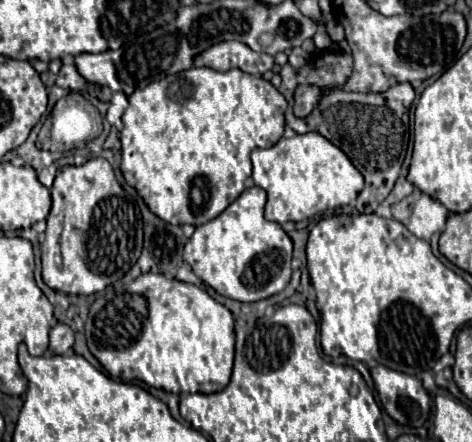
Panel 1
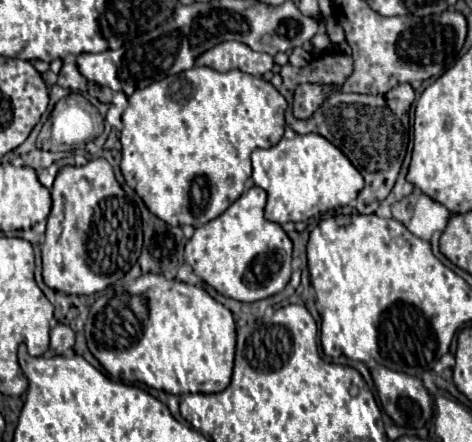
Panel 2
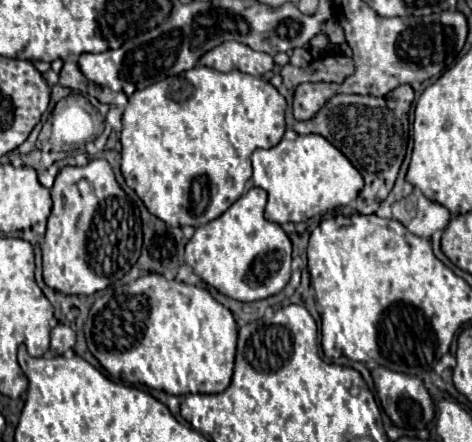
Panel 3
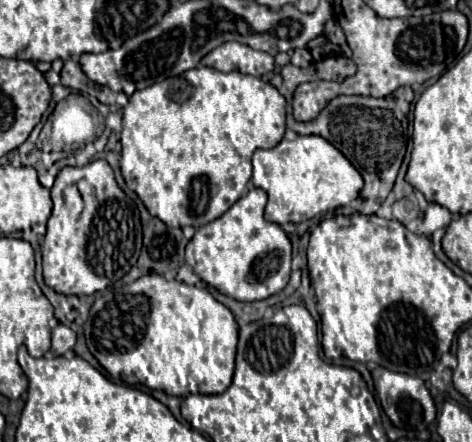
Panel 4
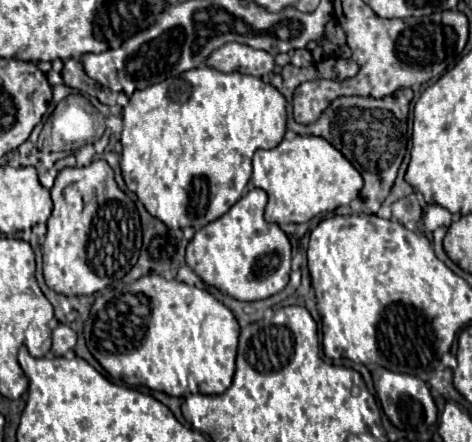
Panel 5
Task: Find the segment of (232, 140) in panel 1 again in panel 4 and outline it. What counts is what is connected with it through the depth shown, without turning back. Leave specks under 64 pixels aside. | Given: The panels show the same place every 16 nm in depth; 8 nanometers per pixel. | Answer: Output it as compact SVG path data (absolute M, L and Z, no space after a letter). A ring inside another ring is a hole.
M198 66L198 68L192 68L184 74L180 74L180 76L172 76L172 78L166 78L162 82L156 82L144 90L136 90L128 100L128 106L124 108L122 122L124 122L124 128L120 134L122 145L120 169L128 188L134 190L138 194L138 198L144 202L144 206L148 208L148 212L152 216L160 218L164 224L168 224L172 228L184 228L184 226L200 228L200 226L220 218L244 194L246 182L252 176L252 164L250 164L252 152L258 148L274 148L282 140L284 130L286 130L286 100L272 84L268 84L256 76L248 76L242 72L224 74L224 72L218 72L214 68Z

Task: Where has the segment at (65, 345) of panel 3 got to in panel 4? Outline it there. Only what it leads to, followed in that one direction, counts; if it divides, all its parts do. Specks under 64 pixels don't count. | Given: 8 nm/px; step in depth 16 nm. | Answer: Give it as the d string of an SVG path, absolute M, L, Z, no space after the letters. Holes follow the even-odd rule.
M58 324L54 330L52 330L52 354L54 356L62 356L66 354L68 350L72 350L76 344L76 334L64 326L64 324Z

